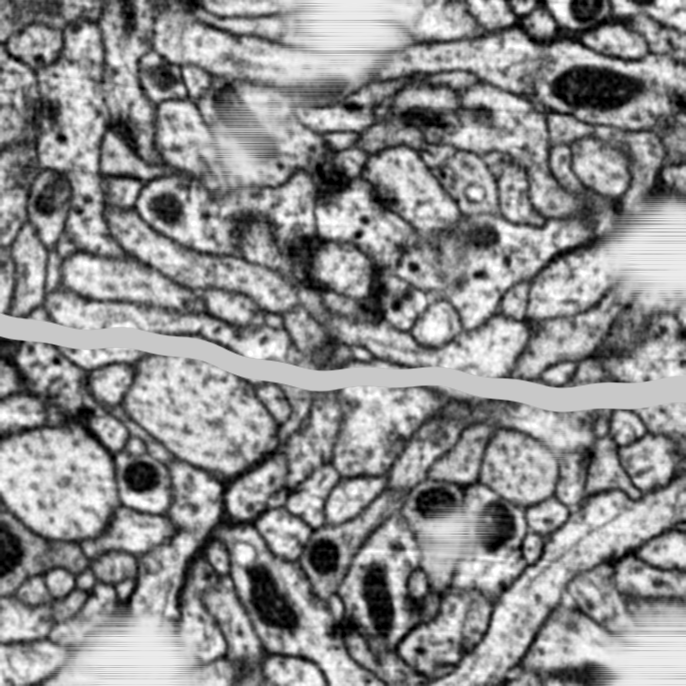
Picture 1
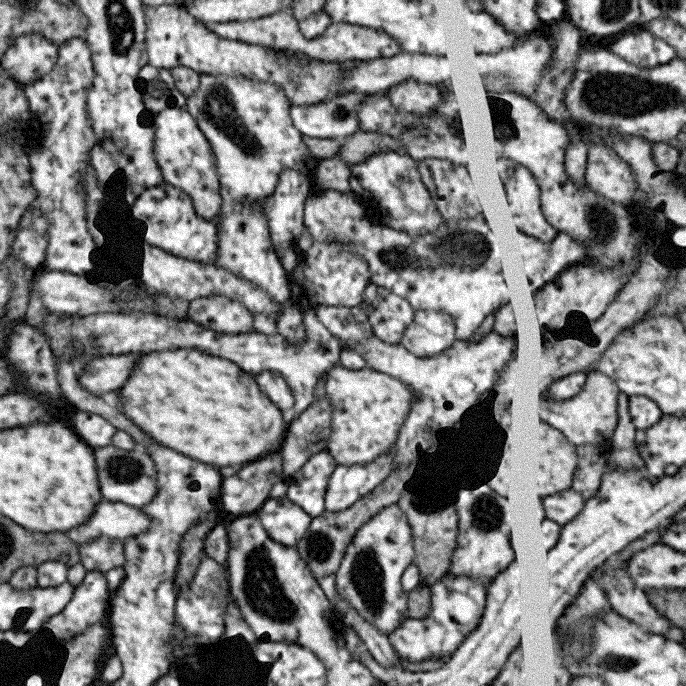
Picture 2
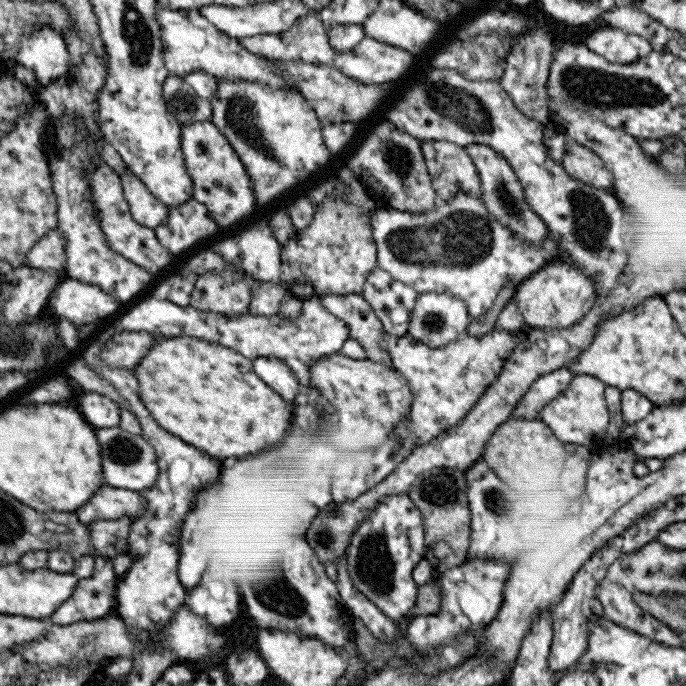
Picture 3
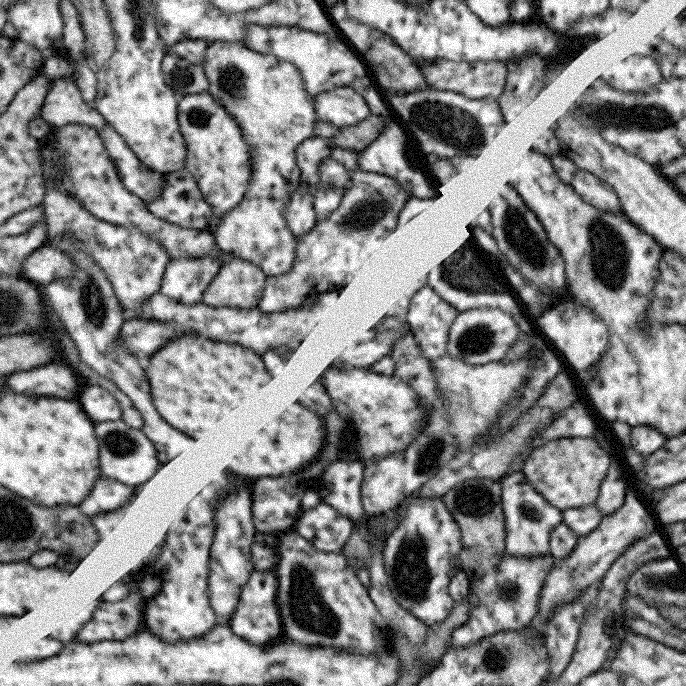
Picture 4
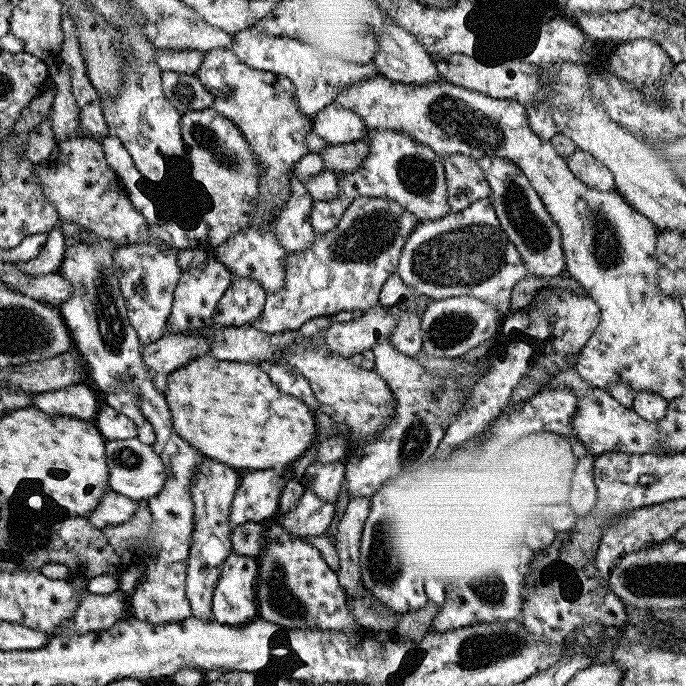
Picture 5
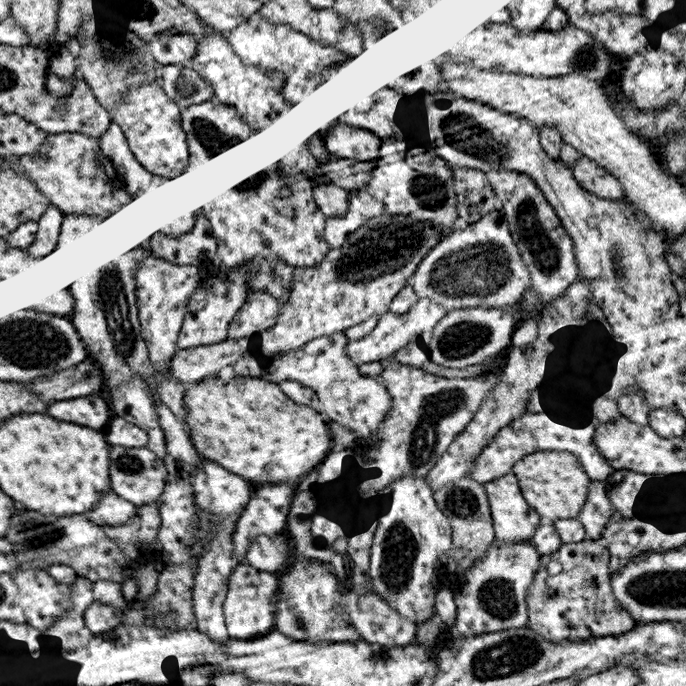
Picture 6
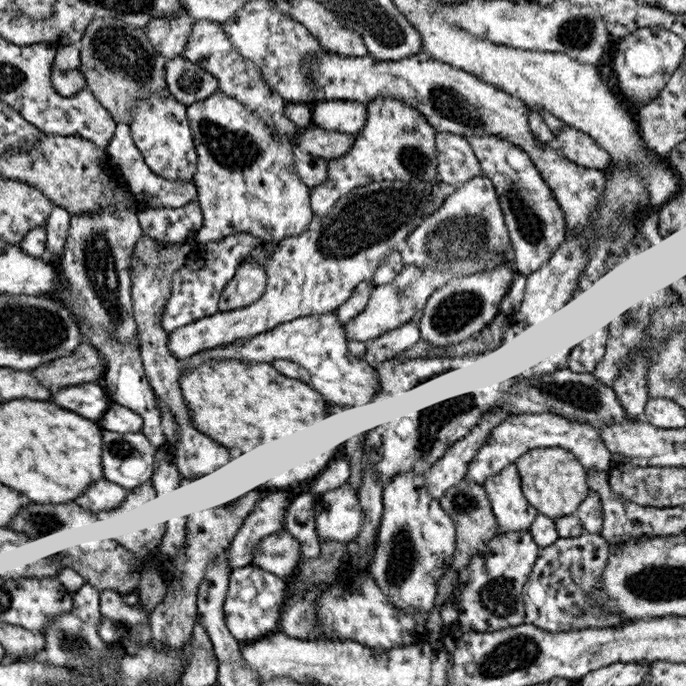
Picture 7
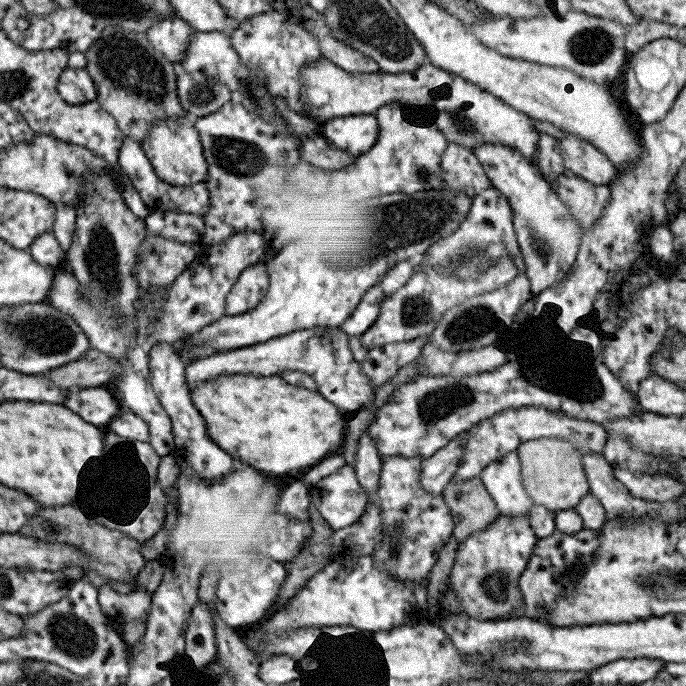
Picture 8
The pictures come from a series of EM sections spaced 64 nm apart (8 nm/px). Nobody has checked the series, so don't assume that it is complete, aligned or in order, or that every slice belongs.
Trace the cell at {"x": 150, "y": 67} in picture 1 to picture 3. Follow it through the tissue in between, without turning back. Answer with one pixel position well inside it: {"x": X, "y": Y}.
{"x": 182, "y": 103}

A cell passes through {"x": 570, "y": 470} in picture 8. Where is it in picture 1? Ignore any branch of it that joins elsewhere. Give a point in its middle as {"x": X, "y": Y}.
{"x": 517, "y": 467}

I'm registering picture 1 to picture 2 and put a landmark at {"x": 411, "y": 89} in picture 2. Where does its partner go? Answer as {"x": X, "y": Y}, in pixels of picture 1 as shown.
{"x": 422, "y": 79}

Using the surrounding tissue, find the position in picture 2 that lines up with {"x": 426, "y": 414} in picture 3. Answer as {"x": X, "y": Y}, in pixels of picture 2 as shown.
{"x": 420, "y": 423}

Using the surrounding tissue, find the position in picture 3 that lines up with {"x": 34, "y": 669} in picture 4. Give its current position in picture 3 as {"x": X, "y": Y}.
{"x": 13, "y": 650}

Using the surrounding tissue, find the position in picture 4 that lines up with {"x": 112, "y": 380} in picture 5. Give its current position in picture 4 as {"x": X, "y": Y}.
{"x": 99, "y": 358}

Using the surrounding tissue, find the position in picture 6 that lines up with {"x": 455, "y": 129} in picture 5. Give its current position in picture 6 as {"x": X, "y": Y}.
{"x": 465, "y": 146}

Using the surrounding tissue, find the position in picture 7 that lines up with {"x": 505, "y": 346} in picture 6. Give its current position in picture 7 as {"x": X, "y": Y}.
{"x": 490, "y": 319}

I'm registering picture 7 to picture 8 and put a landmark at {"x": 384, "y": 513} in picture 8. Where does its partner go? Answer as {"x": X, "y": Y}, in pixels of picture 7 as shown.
{"x": 390, "y": 526}

